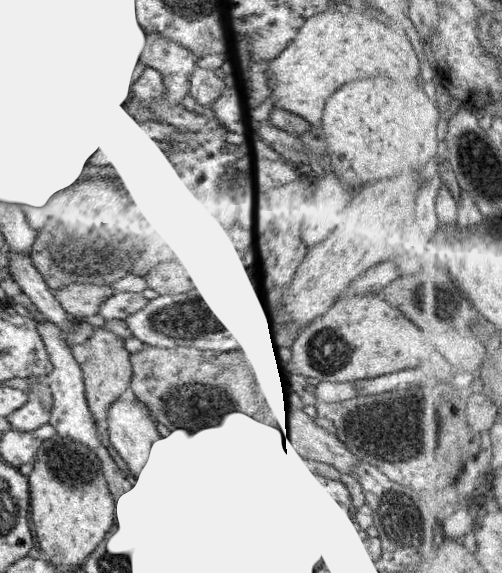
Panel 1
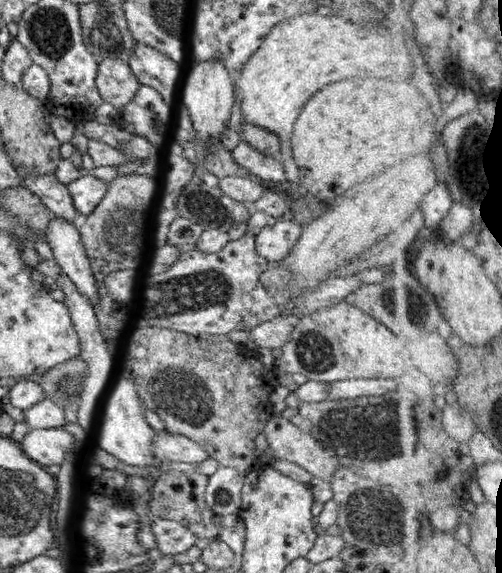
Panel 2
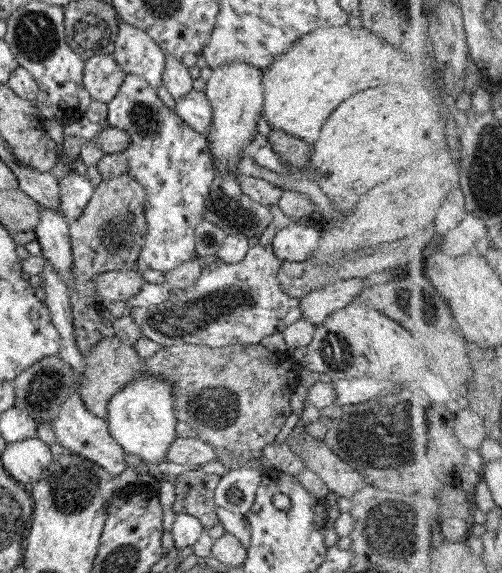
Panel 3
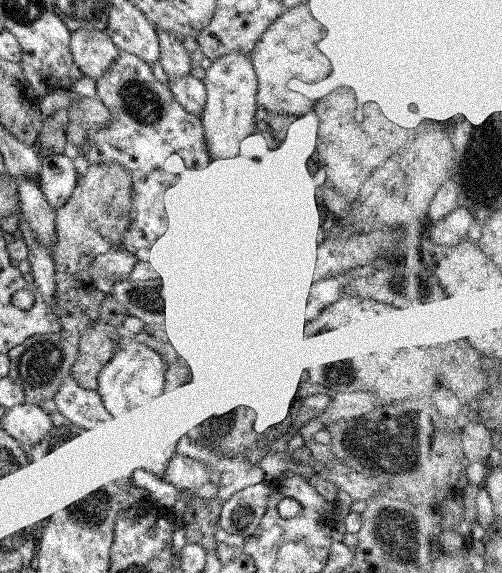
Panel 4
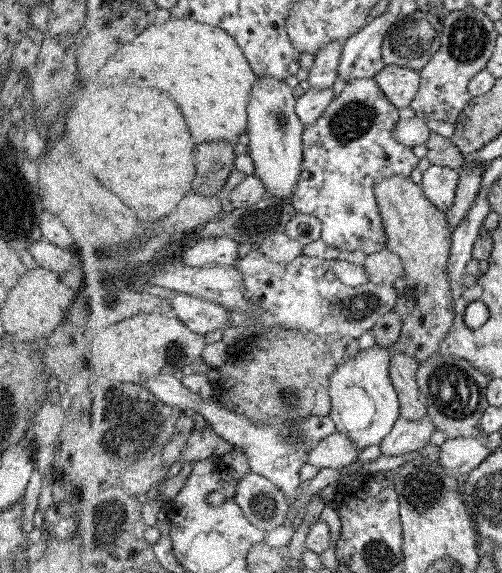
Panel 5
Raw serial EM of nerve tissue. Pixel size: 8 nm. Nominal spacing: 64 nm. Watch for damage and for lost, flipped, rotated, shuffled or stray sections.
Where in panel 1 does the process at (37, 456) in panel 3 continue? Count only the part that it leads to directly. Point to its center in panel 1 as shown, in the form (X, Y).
(16, 448)

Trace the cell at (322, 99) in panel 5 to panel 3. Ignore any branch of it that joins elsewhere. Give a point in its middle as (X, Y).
(195, 109)

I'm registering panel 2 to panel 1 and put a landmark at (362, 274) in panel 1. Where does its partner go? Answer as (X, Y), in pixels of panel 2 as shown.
(332, 282)

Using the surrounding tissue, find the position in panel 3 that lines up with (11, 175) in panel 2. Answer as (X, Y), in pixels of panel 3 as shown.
(8, 177)

